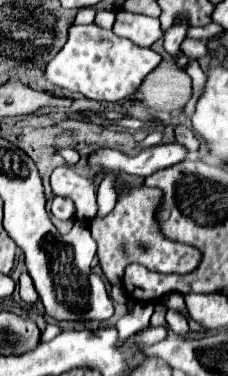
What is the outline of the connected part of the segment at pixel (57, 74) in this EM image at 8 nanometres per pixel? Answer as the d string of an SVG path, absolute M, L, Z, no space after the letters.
M72 24L68 30L68 42L46 66L46 78L60 88L80 92L84 98L98 102L118 102L136 92L144 76L148 76L148 72L152 72L160 64L160 60L162 56L154 50L118 38L112 30L104 30L96 24Z

